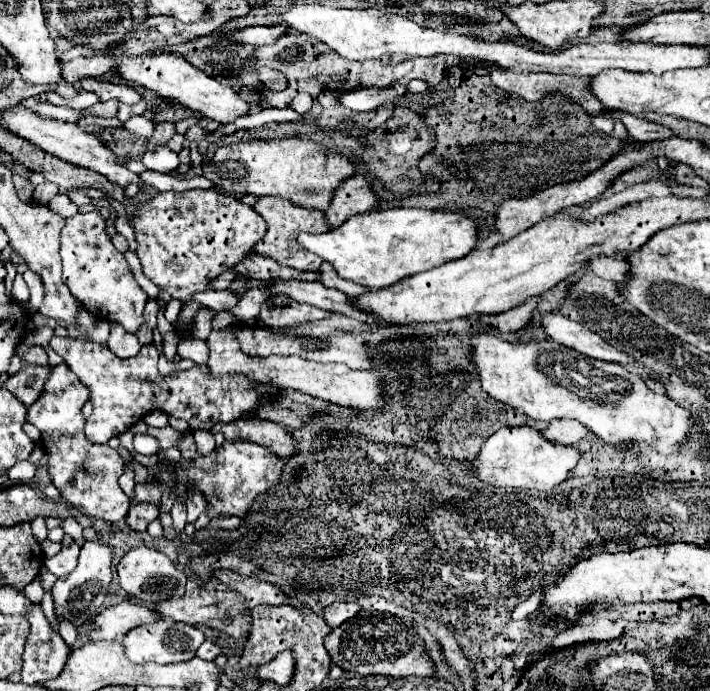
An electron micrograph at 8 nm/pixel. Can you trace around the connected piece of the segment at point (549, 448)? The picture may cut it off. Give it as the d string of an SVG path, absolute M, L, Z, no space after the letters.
M501 427L481 445L479 455L471 463L471 471L479 481L487 485L551 491L569 477L569 471L577 465L577 461L577 449L549 443L531 427Z

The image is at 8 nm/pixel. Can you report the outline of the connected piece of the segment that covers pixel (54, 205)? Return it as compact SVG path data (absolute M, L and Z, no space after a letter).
M58 193L48 203L48 207L64 218L71 217L71 211L75 211L75 204L71 202L66 194Z

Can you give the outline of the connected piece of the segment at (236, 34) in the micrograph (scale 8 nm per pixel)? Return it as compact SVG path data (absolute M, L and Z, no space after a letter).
M275 25L275 27L245 27L245 29L237 29L231 33L231 37L235 41L243 41L243 43L251 43L251 45L271 45L275 43L275 39L279 39L281 35L285 35L289 29L287 25Z

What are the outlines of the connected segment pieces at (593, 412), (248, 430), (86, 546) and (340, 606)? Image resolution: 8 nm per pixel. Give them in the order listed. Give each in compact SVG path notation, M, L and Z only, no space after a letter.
M493 331L471 333L469 339L471 339L471 363L475 365L475 369L477 369L477 373L479 373L483 391L487 391L493 399L497 399L497 401L509 405L511 409L515 409L515 411L519 411L519 413L525 413L525 415L529 415L529 417L533 417L533 419L537 419L537 421L551 421L551 419L555 419L555 417L559 417L559 419L575 419L575 421L579 421L581 425L585 425L587 429L591 429L591 431L593 431L599 439L603 439L605 443L647 441L649 445L653 445L653 447L655 447L659 453L663 453L663 455L669 455L669 453L679 451L679 449L681 449L681 443L689 443L689 437L687 437L687 435L689 435L689 427L691 427L691 413L685 411L685 409L681 409L681 407L679 407L677 403L673 403L667 395L655 393L653 389L649 389L647 383L645 383L639 375L631 373L631 371L629 371L627 367L623 367L623 365L615 365L615 363L611 363L611 361L599 361L599 359L583 357L581 353L575 353L573 349L567 349L565 345L559 345L559 343L553 343L553 341L539 341L539 343L535 343L535 341L527 341L527 343L513 341L513 343L509 343L509 341L501 339L499 335L495 335Z
M249 417L243 421L231 421L231 423L219 423L213 425L211 433L223 433L225 439L229 441L237 441L237 439L245 439L245 441L253 441L257 445L263 445L265 449L271 449L275 455L279 457L289 457L295 449L295 439L291 437L291 433L271 421L263 421L257 417Z
M85 541L81 547L81 557L79 565L69 573L57 579L53 585L53 599L55 599L55 611L61 613L65 619L75 623L77 627L85 625L91 617L95 617L99 607L105 601L105 595L109 591L113 573L111 573L111 559L113 559L113 547L107 545L105 541Z
M331 603L329 607L325 607L323 617L325 617L327 625L337 627L337 625L341 625L343 621L351 619L357 611L359 611L359 607L357 607L355 603Z

